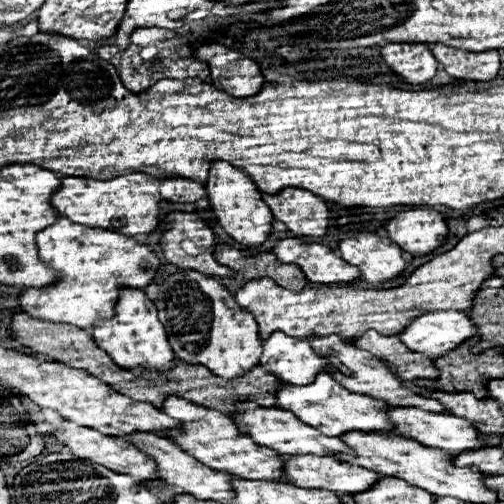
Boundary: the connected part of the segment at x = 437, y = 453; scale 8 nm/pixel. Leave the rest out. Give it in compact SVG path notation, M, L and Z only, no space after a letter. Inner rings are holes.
M347 431L339 439L355 451L355 455L335 453L333 457L339 457L341 461L349 461L353 465L367 467L379 475L399 477L413 487L421 487L421 489L429 491L431 495L447 495L447 497L455 497L461 501L471 501L471 503L495 503L497 501L495 491L491 491L483 485L483 475L477 469L455 467L451 463L453 455L449 455L441 449L431 449L431 447L421 445L421 443L407 439L407 437L383 435L383 433L371 433L371 431L369 433Z

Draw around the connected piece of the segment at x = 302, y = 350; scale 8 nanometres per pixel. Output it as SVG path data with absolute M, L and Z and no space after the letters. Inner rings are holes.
M275 331L261 343L263 353L259 365L267 373L279 377L283 383L307 385L319 371L327 371L329 365L347 373L347 369L337 359L321 359L319 355L315 355L305 339Z

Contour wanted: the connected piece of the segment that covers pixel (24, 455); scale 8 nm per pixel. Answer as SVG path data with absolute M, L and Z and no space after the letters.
M36 432L36 435L30 435L29 444L19 453L4 457L4 460L9 462L14 461L27 461L37 455L39 455L44 449L43 435Z

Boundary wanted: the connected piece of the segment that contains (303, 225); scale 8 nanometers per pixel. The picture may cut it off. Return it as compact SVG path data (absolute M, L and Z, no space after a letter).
M287 187L275 195L265 193L263 201L271 207L277 221L283 221L289 231L305 237L323 237L327 231L329 211L323 199L311 191Z

